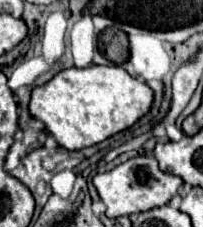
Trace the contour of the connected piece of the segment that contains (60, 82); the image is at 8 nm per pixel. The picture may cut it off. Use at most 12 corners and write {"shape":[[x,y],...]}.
{"shape":[[119,65],[61,69],[29,113],[85,149],[137,123],[147,83]]}

